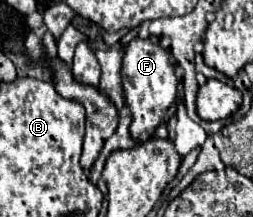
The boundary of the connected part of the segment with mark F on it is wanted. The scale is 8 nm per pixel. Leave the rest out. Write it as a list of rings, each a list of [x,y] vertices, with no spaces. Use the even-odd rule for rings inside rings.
[[[132,39],[124,49],[122,85],[132,113],[130,131],[134,133],[134,139],[144,141],[166,119],[170,107],[178,99],[178,77],[174,73],[174,65],[170,65],[170,53],[152,39]]]

